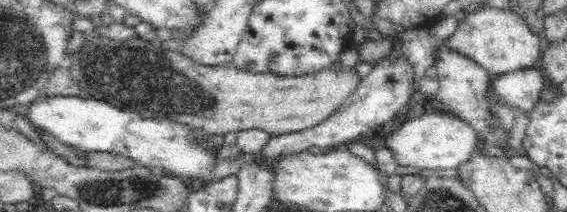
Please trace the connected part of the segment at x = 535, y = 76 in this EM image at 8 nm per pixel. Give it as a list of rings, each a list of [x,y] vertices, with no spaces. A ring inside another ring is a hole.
[[[538,67],[522,68],[494,77],[491,89],[497,99],[509,107],[520,109],[527,115],[540,99],[546,79]]]

